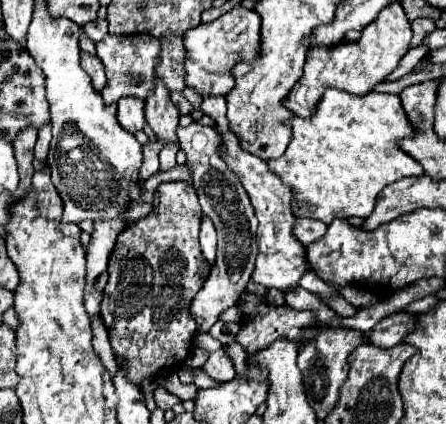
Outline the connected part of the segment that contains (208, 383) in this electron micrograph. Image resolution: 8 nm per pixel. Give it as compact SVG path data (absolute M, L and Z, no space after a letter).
M193 369L193 383L199 387L199 389L207 389L207 387L215 387L215 385L219 385L217 381L211 381L211 377L207 377L205 373L203 373L203 369Z

